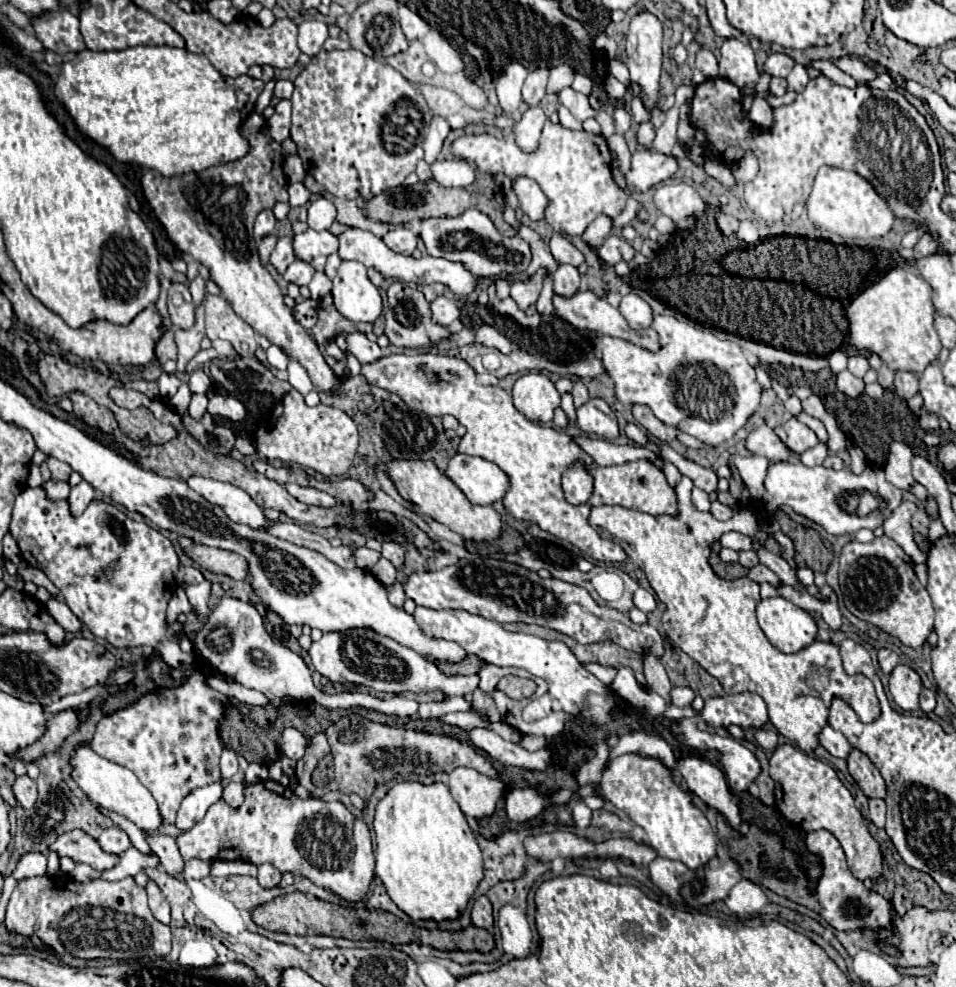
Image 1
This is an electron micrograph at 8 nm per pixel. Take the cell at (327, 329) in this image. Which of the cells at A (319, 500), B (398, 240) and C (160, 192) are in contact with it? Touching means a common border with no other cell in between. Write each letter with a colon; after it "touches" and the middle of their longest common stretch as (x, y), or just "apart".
A: apart
B: apart
C: touches (315, 341)

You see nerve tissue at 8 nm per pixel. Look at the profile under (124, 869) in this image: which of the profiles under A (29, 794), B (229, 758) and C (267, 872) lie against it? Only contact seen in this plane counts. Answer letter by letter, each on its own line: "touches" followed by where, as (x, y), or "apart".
A: apart
B: apart
C: apart

